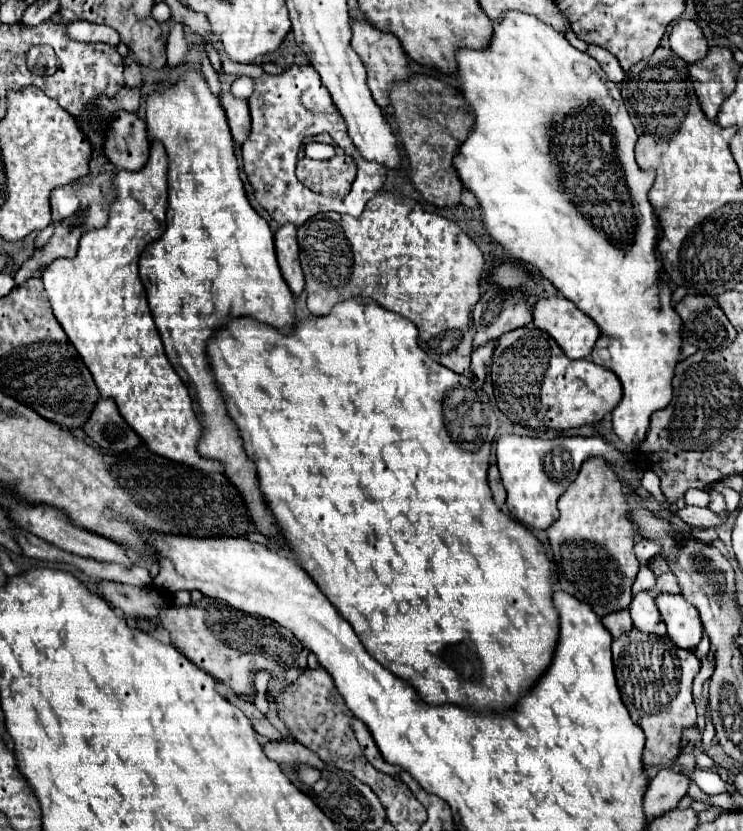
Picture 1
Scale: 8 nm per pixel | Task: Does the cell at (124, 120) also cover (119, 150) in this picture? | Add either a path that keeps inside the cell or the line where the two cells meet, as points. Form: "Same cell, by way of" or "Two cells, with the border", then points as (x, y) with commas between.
Same cell, by way of (119, 141)

